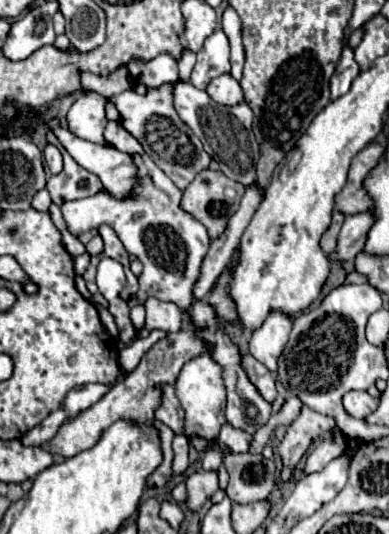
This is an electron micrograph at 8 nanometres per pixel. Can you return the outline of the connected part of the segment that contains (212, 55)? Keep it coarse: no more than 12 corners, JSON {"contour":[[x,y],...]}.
{"contour":[[222,29],[206,39],[190,83],[208,81],[230,71],[230,45]]}

